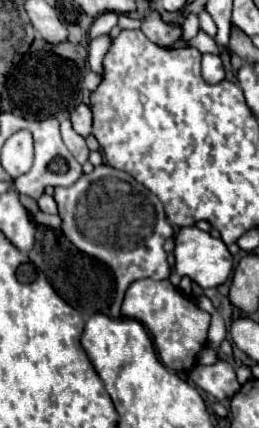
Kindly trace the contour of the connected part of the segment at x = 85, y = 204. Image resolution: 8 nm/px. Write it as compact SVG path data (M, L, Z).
M105 163L97 165L89 175L81 175L77 183L69 185L69 187L55 187L55 201L59 205L59 215L63 219L63 233L67 235L67 239L83 253L97 257L99 261L107 263L113 269L113 275L117 279L117 291L115 291L115 299L109 307L109 315L111 317L121 317L121 303L123 303L123 295L127 291L127 287L137 281L137 279L169 279L171 275L171 267L167 263L167 253L163 249L165 239L169 239L173 235L173 227L169 225L163 205L161 201L143 185L139 185L131 175L127 175L125 171L113 169Z

